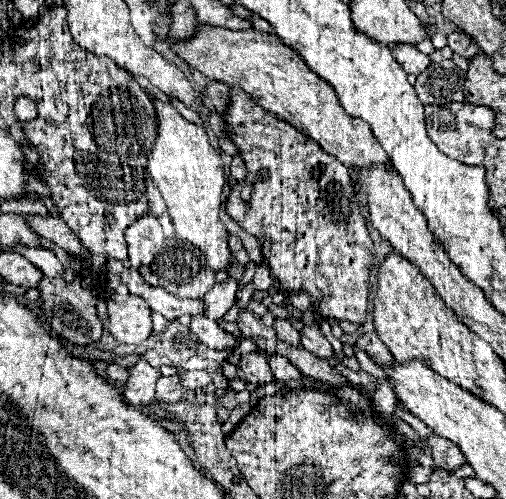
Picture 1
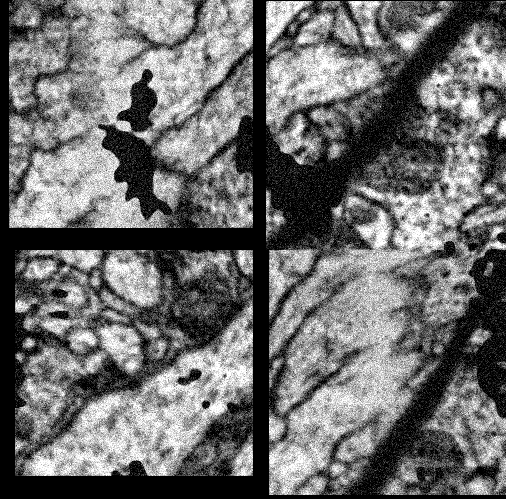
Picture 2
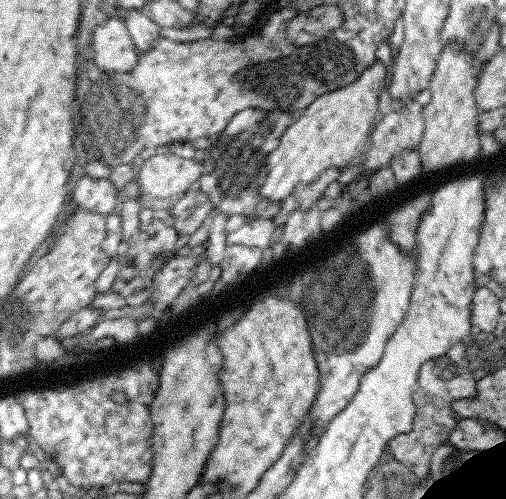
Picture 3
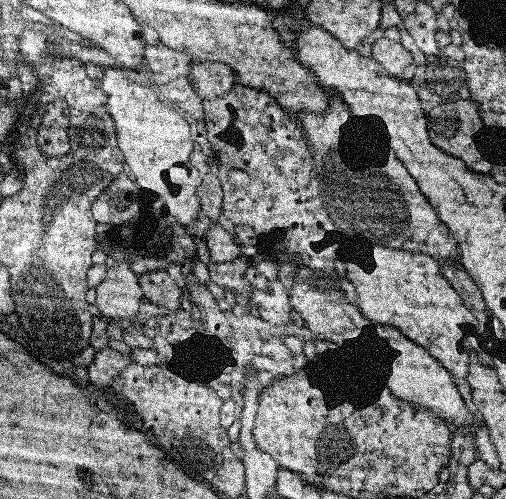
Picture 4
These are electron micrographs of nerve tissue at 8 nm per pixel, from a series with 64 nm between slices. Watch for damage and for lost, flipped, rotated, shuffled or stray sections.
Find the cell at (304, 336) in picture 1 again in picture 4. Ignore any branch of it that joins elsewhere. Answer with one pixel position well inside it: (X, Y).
(274, 306)

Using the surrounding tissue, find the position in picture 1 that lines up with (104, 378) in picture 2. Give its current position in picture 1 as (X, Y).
(149, 406)

